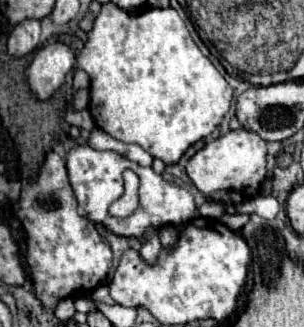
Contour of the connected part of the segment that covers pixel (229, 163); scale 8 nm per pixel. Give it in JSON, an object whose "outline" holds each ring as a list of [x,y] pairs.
{"outline":[[[232,130],[196,152],[190,158],[186,172],[208,202],[242,204],[260,192],[260,186],[266,178],[266,156],[268,146],[256,132]]]}

